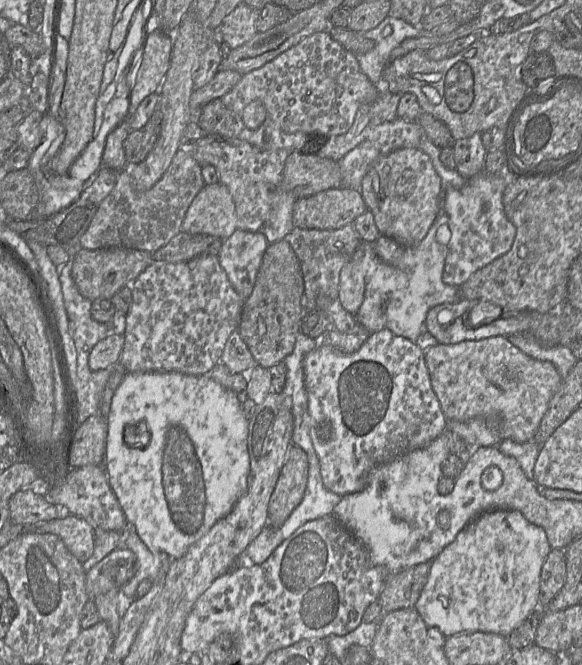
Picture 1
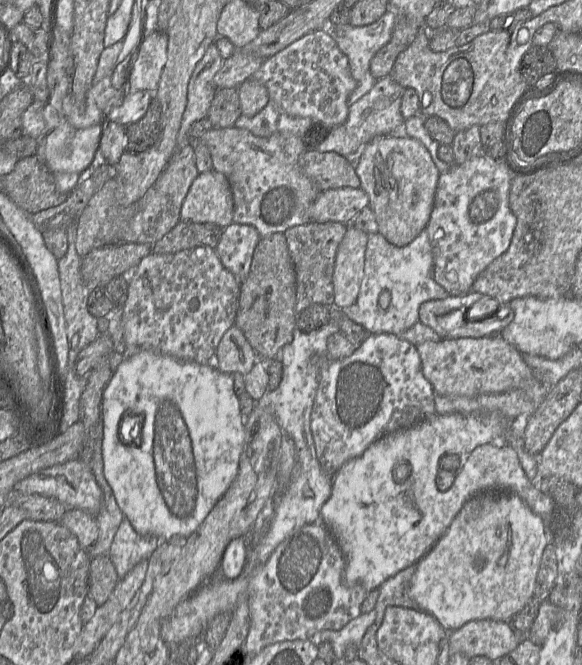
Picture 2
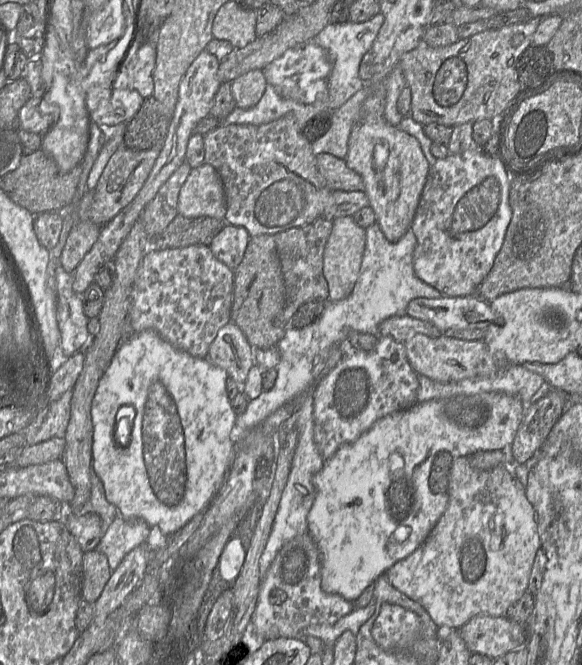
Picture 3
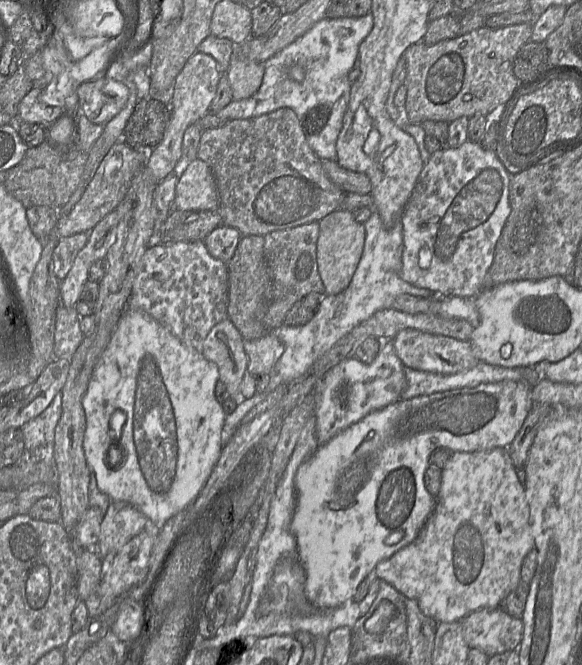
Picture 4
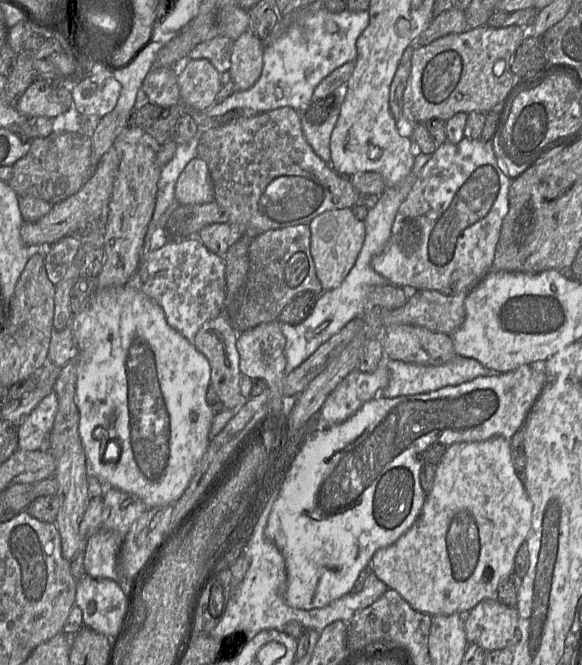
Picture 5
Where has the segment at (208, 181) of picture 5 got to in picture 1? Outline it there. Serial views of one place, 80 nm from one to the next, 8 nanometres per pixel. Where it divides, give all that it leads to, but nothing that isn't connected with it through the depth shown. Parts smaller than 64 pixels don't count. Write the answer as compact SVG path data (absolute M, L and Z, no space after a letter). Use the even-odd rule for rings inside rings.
M222 183L205 185L189 206L181 231L225 240L237 229L235 204Z

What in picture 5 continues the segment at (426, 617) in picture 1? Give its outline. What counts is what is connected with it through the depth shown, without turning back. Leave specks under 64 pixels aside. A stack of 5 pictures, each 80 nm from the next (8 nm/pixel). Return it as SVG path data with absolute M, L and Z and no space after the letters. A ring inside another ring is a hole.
M495 437L489 440L471 443L456 443L446 448L439 464L435 467L433 488L427 498L416 523L394 544L377 550L372 556L371 572L374 573L388 588L397 591L409 605L430 616L451 615L459 613L464 616L478 603L485 599L497 599L498 585L502 579L514 573L515 556L520 546L526 541L531 528L533 504L529 499L523 482L517 476L512 457L510 440Z

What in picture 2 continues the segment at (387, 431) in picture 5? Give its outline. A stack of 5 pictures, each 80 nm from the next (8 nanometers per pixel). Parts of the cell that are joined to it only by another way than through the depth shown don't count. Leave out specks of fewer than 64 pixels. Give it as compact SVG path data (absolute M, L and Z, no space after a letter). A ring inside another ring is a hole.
M459 413L439 415L435 414L432 417L422 421L408 429L403 429L389 434L370 447L360 456L348 461L344 464L332 477L332 491L330 498L324 503L321 508L321 522L331 531L336 538L346 560L344 569L344 582L348 586L361 585L368 592L373 589L379 589L381 584L388 578L396 575L400 571L415 565L423 558L445 535L450 525L462 510L463 506L472 497L488 492L510 492L519 496L523 502L536 514L541 516L545 526L550 527L553 531L556 528L556 504L550 495L543 493L537 486L536 482L532 482L526 476L519 462L515 450L507 444L510 440L510 424L511 420L506 419L500 414L488 415L462 415ZM445 454L455 454L460 457L465 457L459 472L456 474L455 481L448 491L440 492L436 487L436 476L439 468L439 459Z

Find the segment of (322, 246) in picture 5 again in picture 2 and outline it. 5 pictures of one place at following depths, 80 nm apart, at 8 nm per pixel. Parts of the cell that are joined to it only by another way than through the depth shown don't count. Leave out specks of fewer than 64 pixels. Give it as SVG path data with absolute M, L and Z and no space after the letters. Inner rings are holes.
M353 224L347 225L337 250L333 273L333 306L338 309L351 306L357 300L364 276L367 240L367 233Z

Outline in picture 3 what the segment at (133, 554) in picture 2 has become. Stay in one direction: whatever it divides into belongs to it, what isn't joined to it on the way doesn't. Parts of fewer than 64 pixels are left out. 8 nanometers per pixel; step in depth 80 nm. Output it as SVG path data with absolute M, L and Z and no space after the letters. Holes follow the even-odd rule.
M118 515L103 533L96 550L107 557L113 571L132 549L146 544L152 534L152 528L144 520Z

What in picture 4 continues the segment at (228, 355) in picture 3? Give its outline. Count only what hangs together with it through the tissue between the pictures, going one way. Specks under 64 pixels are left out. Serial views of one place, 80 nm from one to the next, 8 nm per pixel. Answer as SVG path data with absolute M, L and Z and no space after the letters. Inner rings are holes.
M228 317L210 330L200 352L217 366L219 380L225 384L229 394L237 394L247 371L248 358L244 339Z

